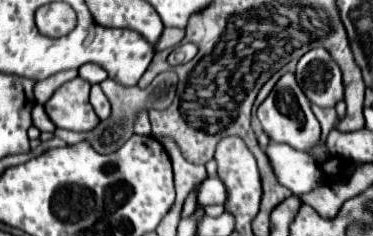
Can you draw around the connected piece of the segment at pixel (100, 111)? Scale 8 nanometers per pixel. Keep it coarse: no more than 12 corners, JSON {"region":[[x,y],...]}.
{"region":[[91,88],[91,106],[101,120],[109,116],[109,100],[103,90]]}

